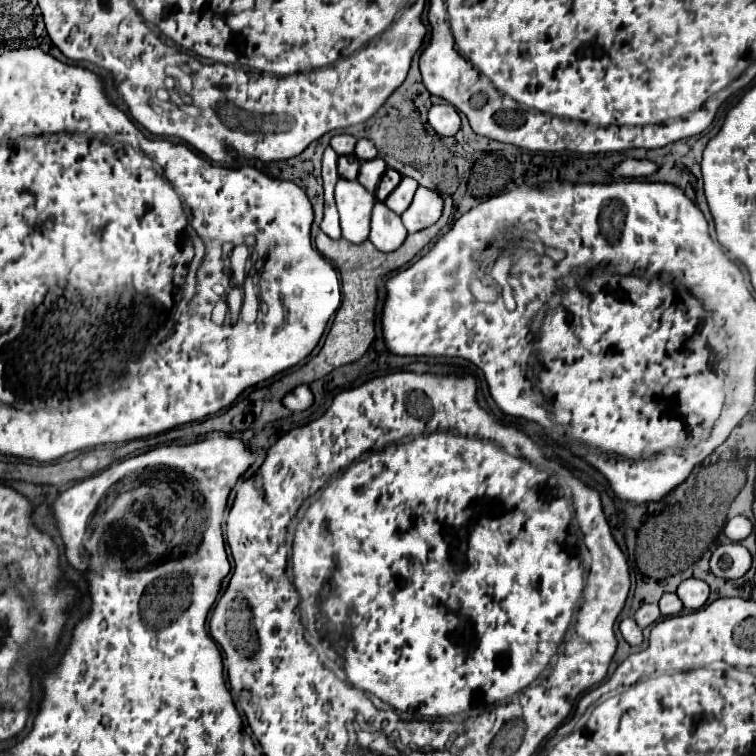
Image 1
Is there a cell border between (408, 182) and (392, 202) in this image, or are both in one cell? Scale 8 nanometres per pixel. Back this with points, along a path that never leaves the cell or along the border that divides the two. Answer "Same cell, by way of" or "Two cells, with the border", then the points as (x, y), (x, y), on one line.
Same cell, by way of (399, 192)

